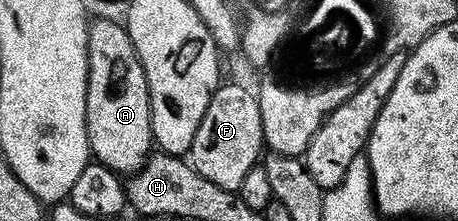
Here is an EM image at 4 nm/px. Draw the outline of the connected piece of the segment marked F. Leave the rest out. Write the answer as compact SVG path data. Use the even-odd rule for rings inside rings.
M219 84L208 103L208 111L204 111L204 119L200 119L200 127L196 127L196 139L192 139L188 154L190 164L196 172L204 175L204 179L212 179L212 183L219 187L236 191L240 183L244 183L244 175L259 164L262 151L264 153L257 96L244 91L244 87Z

